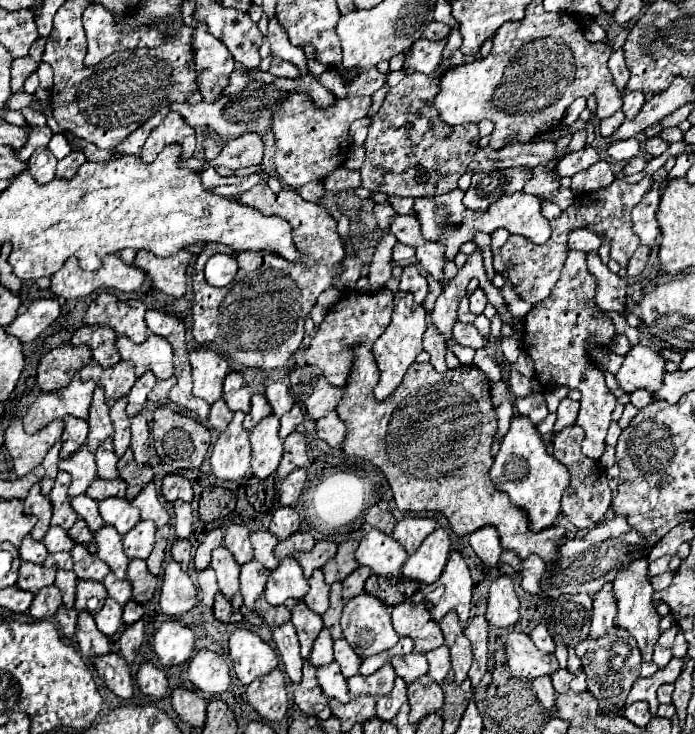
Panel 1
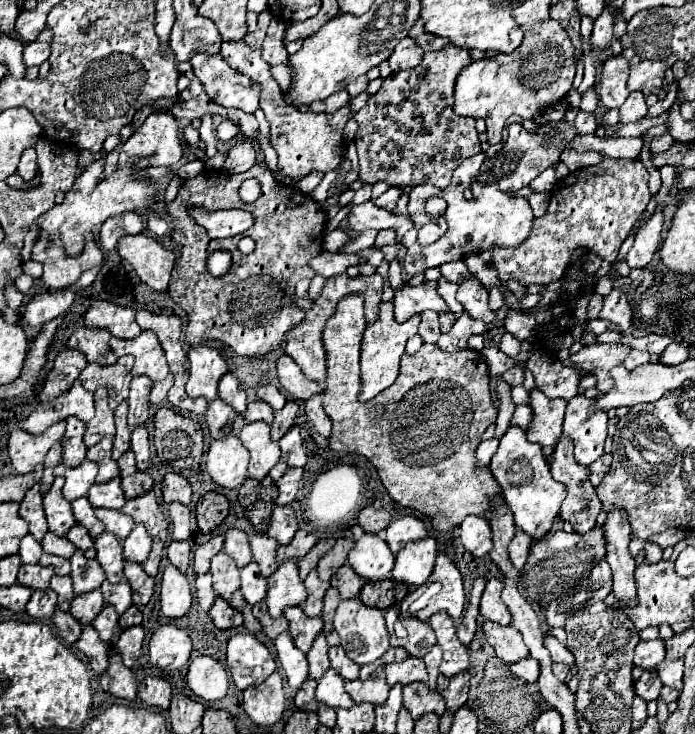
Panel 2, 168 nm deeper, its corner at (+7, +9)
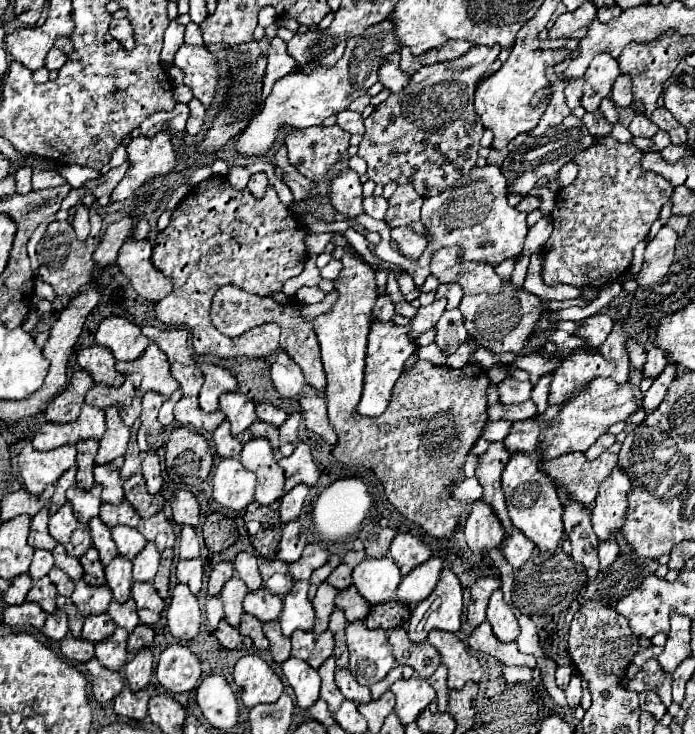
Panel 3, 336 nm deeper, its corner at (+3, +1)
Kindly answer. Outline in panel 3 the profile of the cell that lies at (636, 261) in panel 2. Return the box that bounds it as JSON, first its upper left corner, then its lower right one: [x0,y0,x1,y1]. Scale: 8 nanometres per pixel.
[635,225,677,285]

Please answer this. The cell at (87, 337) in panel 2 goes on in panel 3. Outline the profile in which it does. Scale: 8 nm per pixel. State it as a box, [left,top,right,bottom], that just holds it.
[77,345,125,387]

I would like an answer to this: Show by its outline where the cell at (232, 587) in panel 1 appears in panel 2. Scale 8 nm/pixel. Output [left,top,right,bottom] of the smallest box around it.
[211,551,239,601]

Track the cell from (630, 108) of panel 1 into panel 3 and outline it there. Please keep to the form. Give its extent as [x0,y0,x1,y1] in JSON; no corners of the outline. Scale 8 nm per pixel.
[629,115,659,137]

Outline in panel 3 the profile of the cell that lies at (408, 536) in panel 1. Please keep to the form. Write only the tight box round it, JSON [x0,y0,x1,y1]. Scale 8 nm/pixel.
[389,533,431,577]

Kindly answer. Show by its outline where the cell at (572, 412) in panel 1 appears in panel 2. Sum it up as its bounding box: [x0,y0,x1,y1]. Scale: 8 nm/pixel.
[527,387,567,445]

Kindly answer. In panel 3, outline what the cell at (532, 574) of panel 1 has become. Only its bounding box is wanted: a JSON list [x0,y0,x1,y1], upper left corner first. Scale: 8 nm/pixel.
[499,529,535,569]

